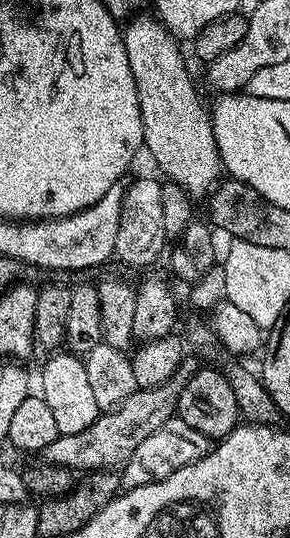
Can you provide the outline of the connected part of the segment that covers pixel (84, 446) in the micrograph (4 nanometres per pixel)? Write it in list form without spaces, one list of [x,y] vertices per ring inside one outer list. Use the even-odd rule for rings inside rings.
[[[184,356],[177,371],[165,383],[155,388],[138,388],[114,409],[102,412],[96,421],[85,427],[83,431],[74,435],[60,433],[57,439],[53,439],[53,443],[49,443],[49,447],[43,449],[42,460],[49,462],[50,465],[83,473],[120,468],[129,460],[141,442],[160,429],[166,421],[176,416],[181,391],[198,368],[199,361],[196,356]]]

